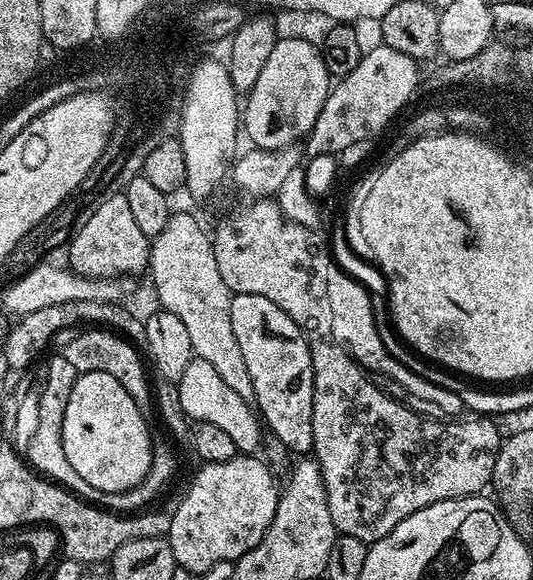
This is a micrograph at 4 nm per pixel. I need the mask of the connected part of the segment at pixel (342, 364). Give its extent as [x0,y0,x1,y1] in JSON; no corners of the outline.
[212,197,502,543]

